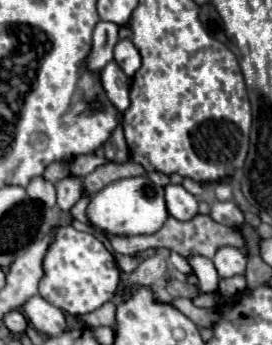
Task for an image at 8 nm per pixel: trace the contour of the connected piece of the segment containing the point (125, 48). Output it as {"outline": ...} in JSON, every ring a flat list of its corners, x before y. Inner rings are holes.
{"outline":[[121,39,121,41,115,45,113,59,121,65,121,69,123,69,129,77,133,77,133,73,141,67,141,55,137,53,137,47,131,43,131,39]]}

